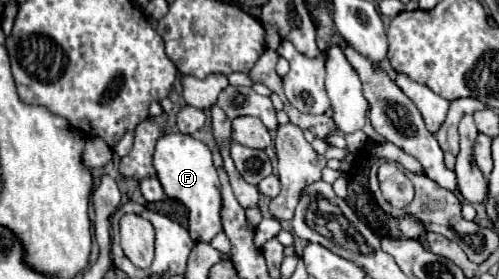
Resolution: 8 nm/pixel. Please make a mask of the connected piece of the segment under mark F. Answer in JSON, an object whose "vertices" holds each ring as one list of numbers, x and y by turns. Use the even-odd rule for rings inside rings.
{"vertices":[[165,133,155,145,153,167,165,195,175,197,189,209,189,235,193,241,209,243,217,233,223,231,219,225,219,179,211,161,211,151,203,141,183,133]]}

